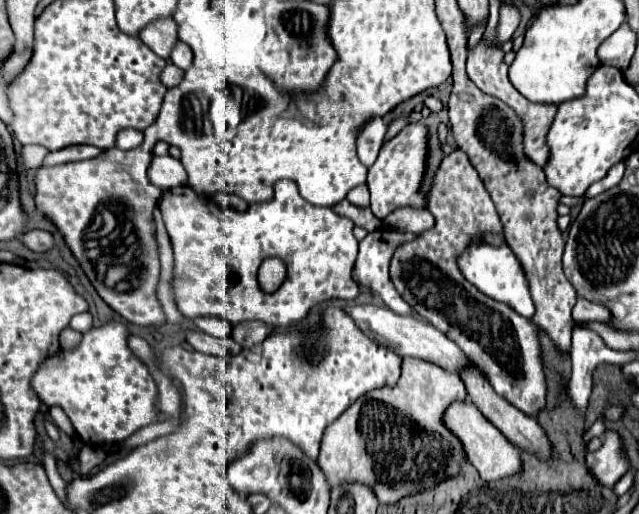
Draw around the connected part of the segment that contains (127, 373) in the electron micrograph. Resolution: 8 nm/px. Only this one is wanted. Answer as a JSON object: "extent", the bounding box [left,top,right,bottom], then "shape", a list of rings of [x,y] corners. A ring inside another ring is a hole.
{"extent":[31,322,159,446],"shape":[[[121,322],[91,328],[83,334],[83,340],[75,350],[59,352],[57,356],[47,358],[31,380],[39,400],[47,406],[61,406],[73,422],[79,440],[87,446],[121,442],[139,428],[155,422],[159,414],[159,390],[149,374],[149,368],[133,354],[127,340],[129,330]]]}

